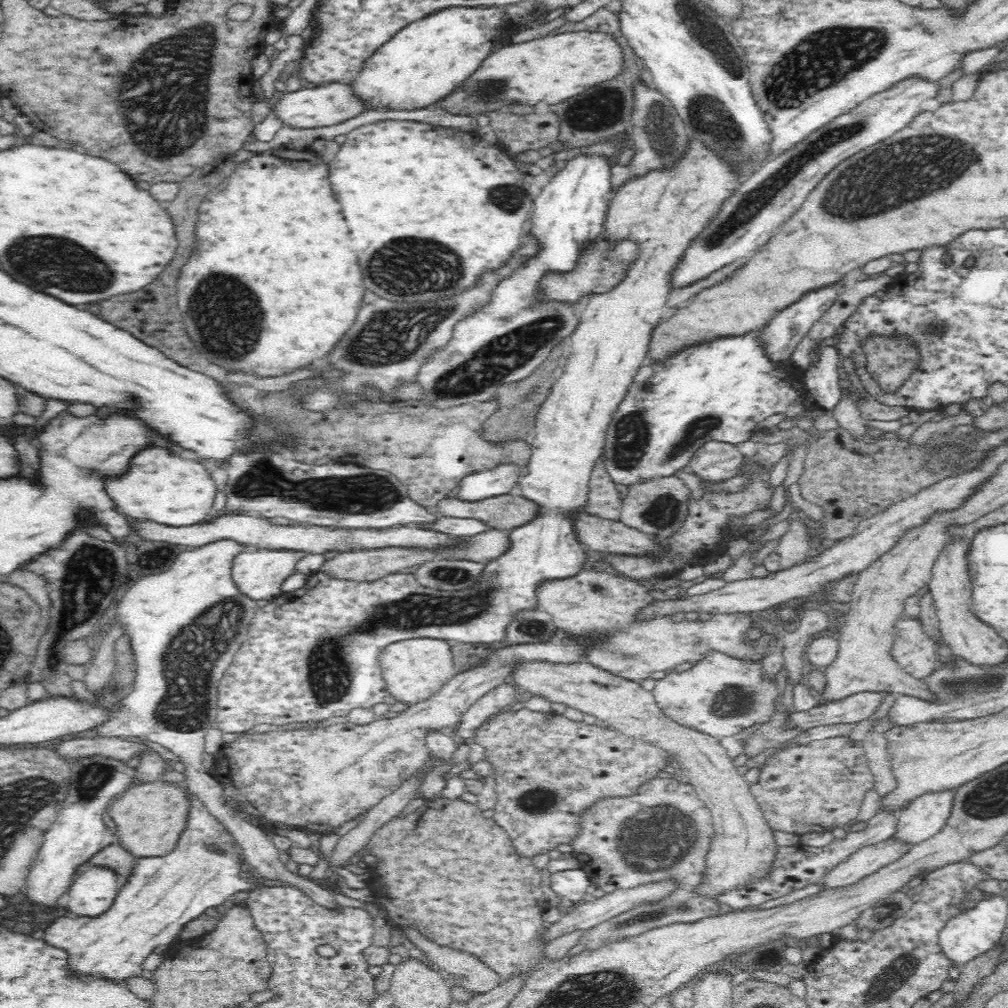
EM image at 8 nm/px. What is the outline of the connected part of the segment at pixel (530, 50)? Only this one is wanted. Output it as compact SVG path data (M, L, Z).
M576 31L563 32L556 36L546 36L514 46L500 46L492 50L481 62L478 70L471 74L467 80L450 97L438 102L446 112L451 114L466 114L474 116L480 112L497 111L505 109L510 103L524 103L534 106L541 100L551 105L568 99L574 94L582 94L584 90L598 86L600 82L608 82L626 70L626 58L616 37L604 32Z

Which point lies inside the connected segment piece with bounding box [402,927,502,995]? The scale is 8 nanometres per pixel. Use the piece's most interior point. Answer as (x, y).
(467, 969)

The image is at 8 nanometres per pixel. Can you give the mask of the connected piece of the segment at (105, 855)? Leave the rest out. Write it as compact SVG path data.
M112 843L100 850L89 862L80 866L78 873L86 871L90 867L107 868L117 876L120 885L122 885L130 878L135 860L135 857L122 850L117 843Z

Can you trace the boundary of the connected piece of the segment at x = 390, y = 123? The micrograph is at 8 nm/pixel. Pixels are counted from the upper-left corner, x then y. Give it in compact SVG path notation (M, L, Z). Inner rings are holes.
M392 119L378 121L368 124L368 126L360 126L354 132L348 132L346 142L340 146L340 150L336 152L332 162L334 164L328 164L328 180L330 180L330 188L334 192L334 198L342 206L342 216L348 222L352 240L366 244L366 248L358 256L358 264L360 264L360 270L362 270L362 278L366 282L366 290L382 296L384 300L390 300L390 302L430 302L432 300L432 302L436 302L436 300L452 298L452 296L462 294L464 290L472 288L474 284L478 284L482 280L482 276L474 276L474 274L486 274L486 272L498 270L506 260L513 259L512 254L515 254L515 251L521 246L520 236L525 234L526 218L528 218L528 212L533 206L532 194L528 192L530 175L528 176L528 174L516 168L517 163L499 147L482 138L472 136L469 131L408 120L400 120L400 122ZM378 198L384 198L384 216L378 216ZM440 248L444 248L442 260L448 260L444 268L440 268L440 254L438 254ZM454 264L456 264L456 270L460 270L460 274L466 274L466 276L454 276Z

